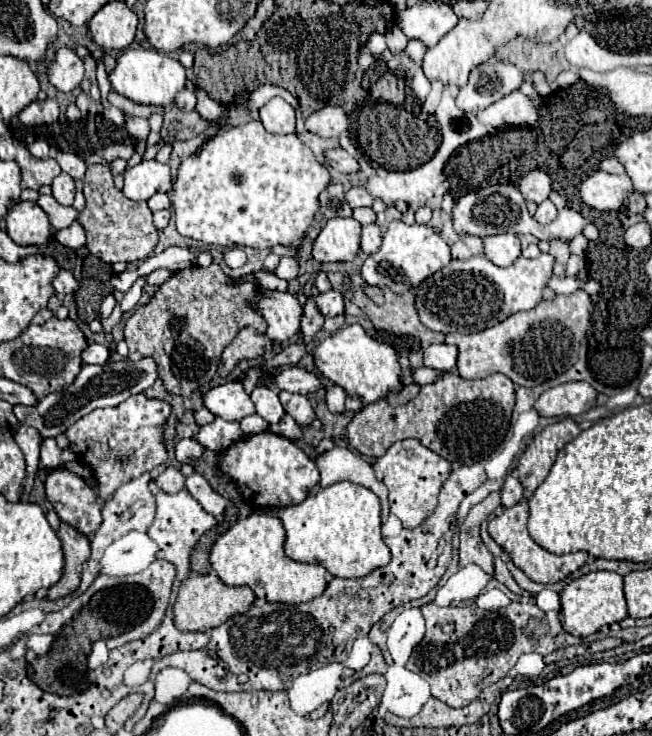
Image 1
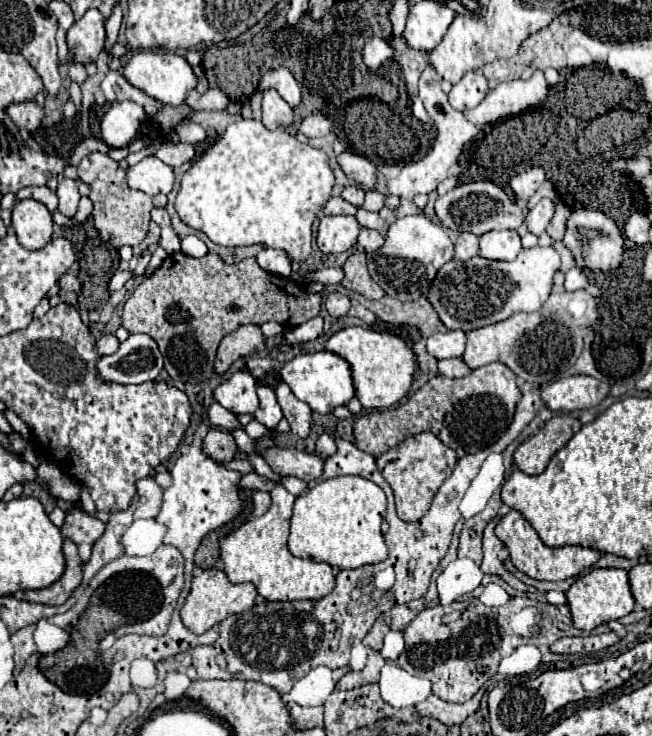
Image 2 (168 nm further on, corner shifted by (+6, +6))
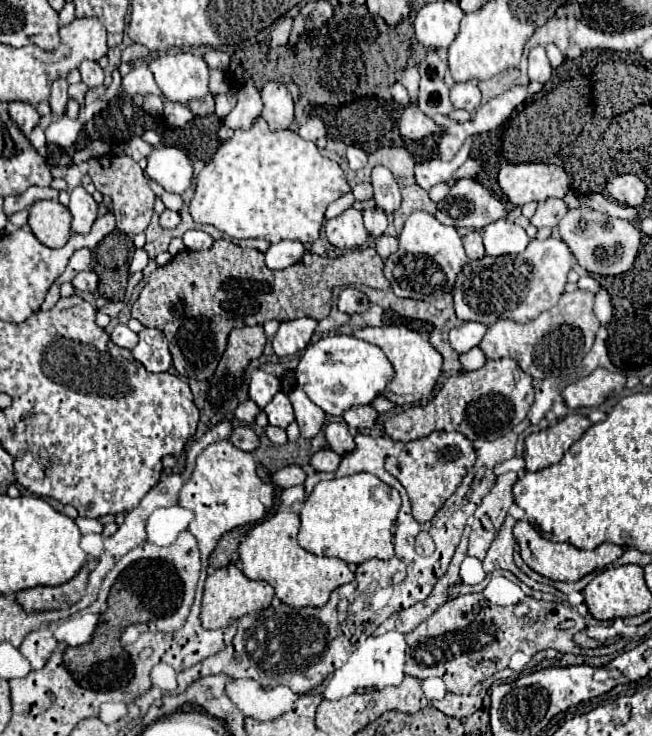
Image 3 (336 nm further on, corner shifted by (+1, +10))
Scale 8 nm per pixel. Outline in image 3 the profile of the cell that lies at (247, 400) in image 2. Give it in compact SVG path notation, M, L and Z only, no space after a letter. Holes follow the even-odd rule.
M253 370L251 372L251 382L249 382L249 398L259 406L265 408L271 398L279 392L279 380L263 370Z

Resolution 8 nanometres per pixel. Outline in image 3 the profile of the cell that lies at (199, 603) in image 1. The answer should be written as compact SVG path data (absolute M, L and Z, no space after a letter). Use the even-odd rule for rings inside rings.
M235 564L225 566L225 568L217 568L205 580L201 614L199 614L201 626L203 628L223 628L223 626L235 622L237 618L241 618L245 614L253 614L253 612L267 608L271 598L273 598L273 588L267 582L249 580Z

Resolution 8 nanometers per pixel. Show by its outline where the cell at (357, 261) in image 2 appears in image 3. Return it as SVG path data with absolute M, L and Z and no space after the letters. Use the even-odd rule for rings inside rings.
M215 240L209 250L181 250L169 264L159 266L133 302L131 316L143 326L163 330L169 340L173 366L181 376L207 380L215 372L233 328L305 316L323 320L331 308L333 288L355 284L389 290L389 282L383 276L383 260L369 246L339 258L321 258L305 252L301 262L283 270L271 270L265 266L259 250L239 248L231 240Z

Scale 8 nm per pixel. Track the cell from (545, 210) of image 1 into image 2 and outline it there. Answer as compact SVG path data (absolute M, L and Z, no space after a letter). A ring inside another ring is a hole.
M542 198L526 216L526 226L532 234L540 236L542 232L546 232L550 220L554 218L554 202L550 198Z

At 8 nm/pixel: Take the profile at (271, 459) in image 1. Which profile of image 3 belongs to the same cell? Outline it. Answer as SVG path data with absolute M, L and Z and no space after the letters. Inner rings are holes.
M323 448L323 450L319 450L319 452L315 452L315 454L311 456L309 464L311 464L313 470L317 470L317 472L335 472L337 466L339 466L339 460L341 460L339 454L335 454L335 452L329 450L329 448Z

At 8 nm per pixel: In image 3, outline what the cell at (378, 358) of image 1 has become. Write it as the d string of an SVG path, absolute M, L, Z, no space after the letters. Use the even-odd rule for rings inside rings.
M365 326L353 332L355 338L367 340L369 344L375 344L383 350L383 354L389 358L395 376L389 382L389 386L385 386L383 390L383 398L391 400L393 404L405 406L411 402L419 402L421 398L427 398L435 386L435 380L441 374L441 354L427 342L423 340L417 332L405 328L405 326L381 326L381 328L373 328L373 326Z

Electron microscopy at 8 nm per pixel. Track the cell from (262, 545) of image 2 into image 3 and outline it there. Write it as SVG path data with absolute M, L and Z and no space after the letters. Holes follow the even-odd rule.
M275 510L265 520L253 526L253 530L239 544L239 566L249 580L265 580L273 586L275 596L289 606L325 606L329 594L353 580L353 572L339 558L319 558L305 552L297 542L299 514L291 510Z

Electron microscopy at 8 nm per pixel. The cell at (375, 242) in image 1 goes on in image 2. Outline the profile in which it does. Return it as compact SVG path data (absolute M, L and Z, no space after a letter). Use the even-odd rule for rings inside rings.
M362 228L362 230L360 230L360 236L358 236L358 244L366 250L366 254L374 254L378 248L382 248L384 238L382 238L380 232L376 232L376 230Z

